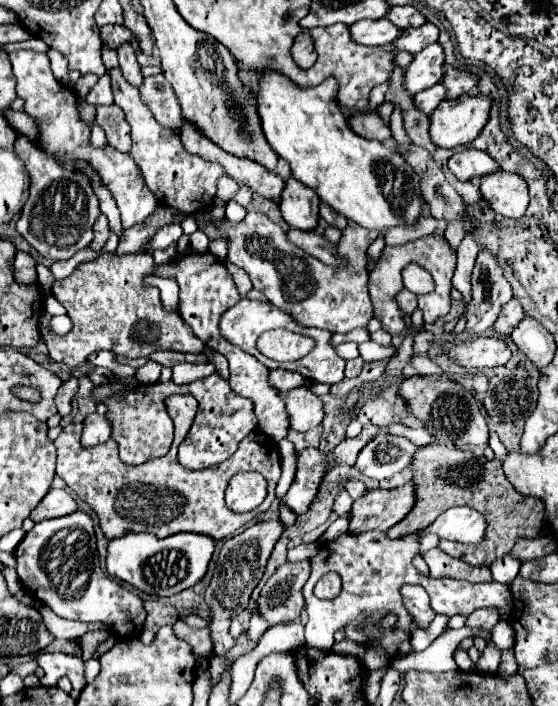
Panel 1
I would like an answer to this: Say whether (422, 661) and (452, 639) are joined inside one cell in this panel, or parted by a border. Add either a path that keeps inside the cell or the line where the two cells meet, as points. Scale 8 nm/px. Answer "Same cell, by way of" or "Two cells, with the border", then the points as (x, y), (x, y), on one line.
Same cell, by way of (437, 652)

